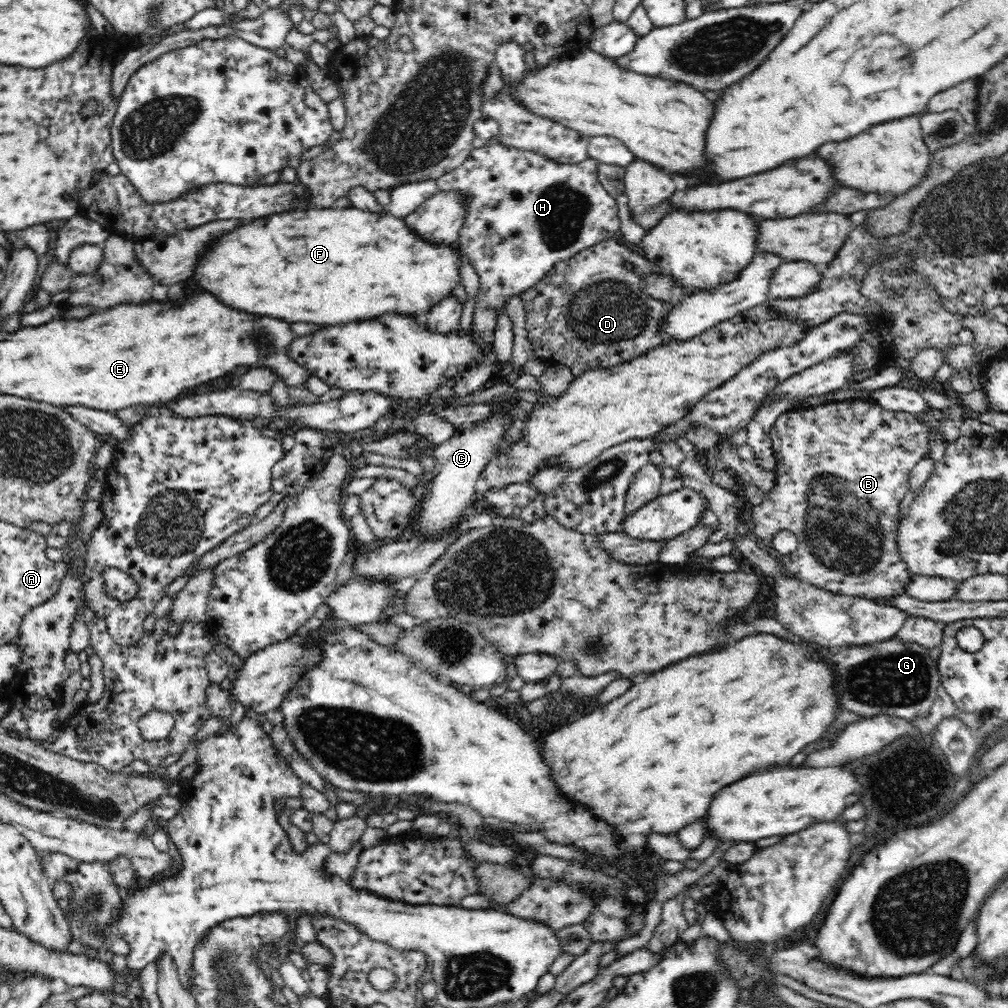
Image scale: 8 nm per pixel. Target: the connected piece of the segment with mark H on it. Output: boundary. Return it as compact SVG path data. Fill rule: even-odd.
M490 143L480 149L471 149L470 156L458 167L437 178L439 190L454 190L469 198L467 215L457 237L458 247L468 256L479 275L479 288L474 301L472 329L474 345L478 347L477 364L465 369L456 378L453 390L456 398L466 398L488 386L487 382L497 365L494 354L494 333L499 317L498 309L505 310L509 300L519 297L532 288L554 264L568 260L576 252L584 250L608 238L615 237L621 227L618 207L614 197L596 179L598 163L588 157L578 164L558 164L534 152L502 147Z

